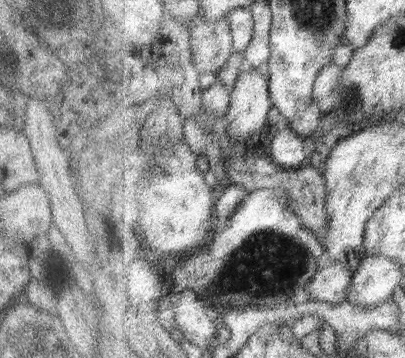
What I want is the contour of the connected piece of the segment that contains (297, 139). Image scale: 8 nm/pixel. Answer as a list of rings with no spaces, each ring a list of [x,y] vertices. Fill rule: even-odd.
[[[293,128],[277,132],[271,141],[270,151],[277,164],[284,164],[285,167],[296,168],[306,161],[305,140]]]

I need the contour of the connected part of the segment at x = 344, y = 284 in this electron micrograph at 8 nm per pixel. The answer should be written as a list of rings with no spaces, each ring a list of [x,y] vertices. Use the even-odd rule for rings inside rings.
[[[333,260],[328,267],[320,268],[316,272],[304,292],[306,295],[308,292],[310,298],[315,298],[317,301],[337,306],[345,300],[353,275],[354,273],[349,267],[345,268]]]

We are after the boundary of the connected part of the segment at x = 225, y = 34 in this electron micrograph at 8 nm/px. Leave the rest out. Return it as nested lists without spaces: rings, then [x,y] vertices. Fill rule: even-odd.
[[[196,17],[189,31],[189,44],[197,72],[217,74],[233,52],[233,35],[228,20],[207,22]]]

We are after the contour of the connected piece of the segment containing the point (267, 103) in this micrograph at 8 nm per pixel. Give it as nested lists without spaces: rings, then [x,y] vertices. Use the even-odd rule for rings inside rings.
[[[248,67],[243,68],[237,77],[232,90],[230,107],[225,114],[230,122],[228,131],[232,139],[249,139],[257,130],[261,130],[267,124],[269,110],[274,106],[269,90],[269,79],[269,76],[265,76],[263,72]]]

